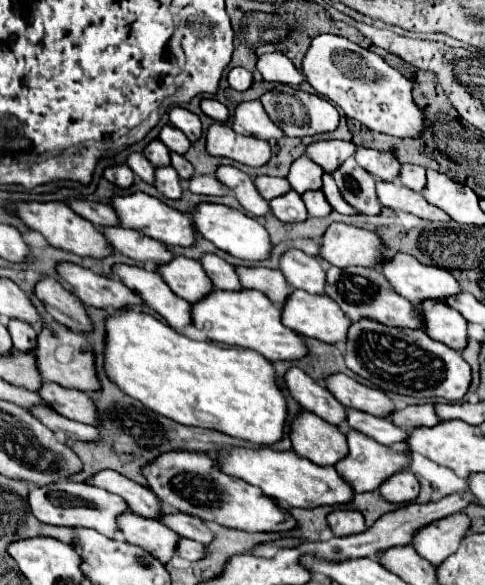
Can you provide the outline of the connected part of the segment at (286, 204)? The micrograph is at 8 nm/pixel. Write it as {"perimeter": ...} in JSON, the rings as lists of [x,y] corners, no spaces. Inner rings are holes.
{"perimeter":[[[288,190],[288,194],[272,198],[270,208],[282,222],[300,222],[308,218],[304,202],[296,190]]]}

